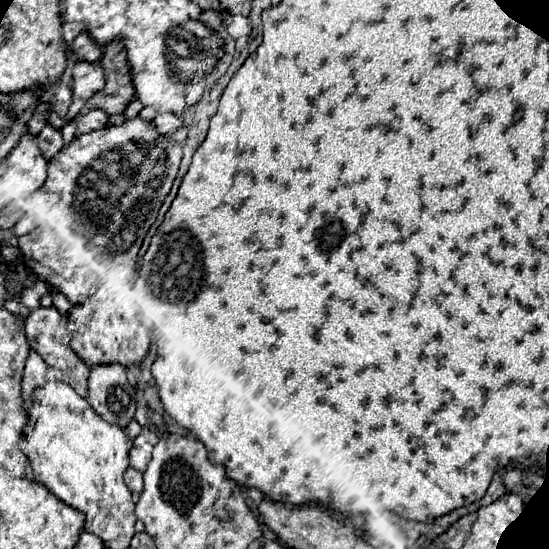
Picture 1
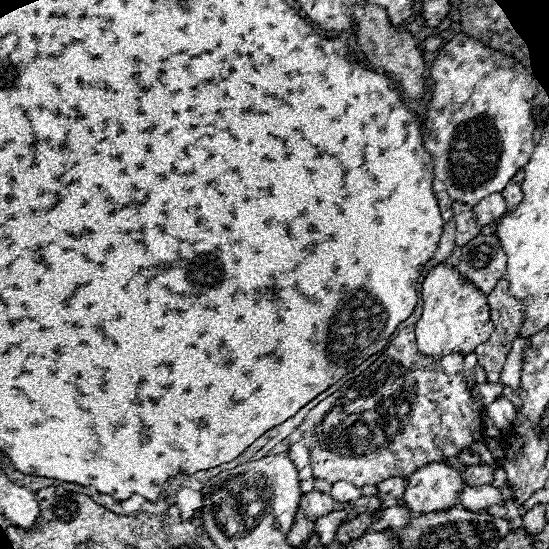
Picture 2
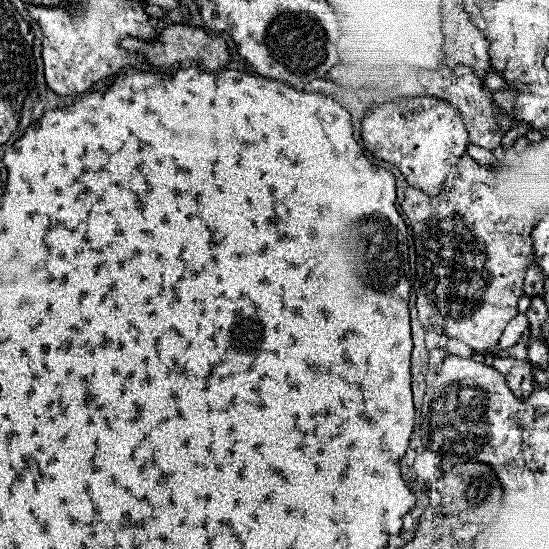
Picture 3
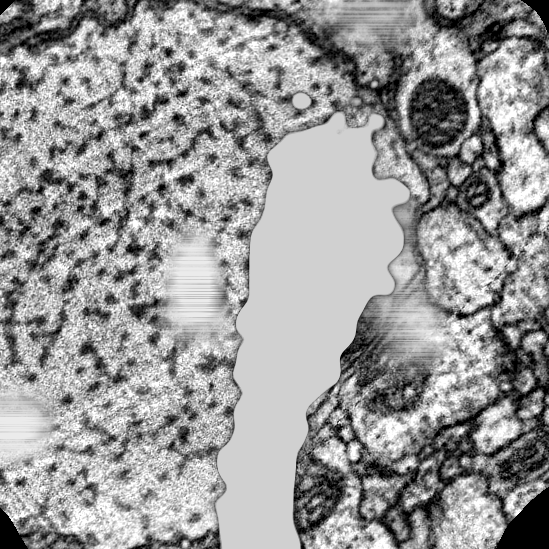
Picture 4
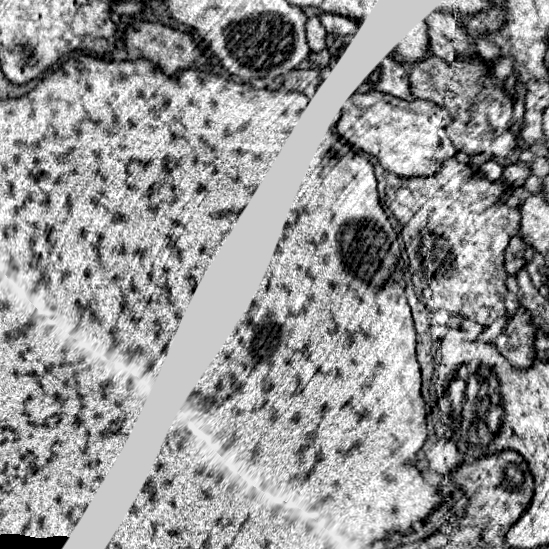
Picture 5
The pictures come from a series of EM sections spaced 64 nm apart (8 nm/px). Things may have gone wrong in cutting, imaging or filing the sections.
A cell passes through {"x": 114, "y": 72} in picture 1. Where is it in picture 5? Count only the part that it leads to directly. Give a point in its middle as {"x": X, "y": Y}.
{"x": 516, "y": 345}

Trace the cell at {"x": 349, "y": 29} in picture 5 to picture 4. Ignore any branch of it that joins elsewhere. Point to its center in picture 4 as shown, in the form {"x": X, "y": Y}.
{"x": 492, "y": 161}

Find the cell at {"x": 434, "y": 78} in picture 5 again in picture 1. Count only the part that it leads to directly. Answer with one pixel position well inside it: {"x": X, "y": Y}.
{"x": 45, "y": 330}

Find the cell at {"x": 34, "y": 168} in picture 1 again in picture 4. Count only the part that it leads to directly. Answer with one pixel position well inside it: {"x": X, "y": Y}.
{"x": 497, "y": 425}

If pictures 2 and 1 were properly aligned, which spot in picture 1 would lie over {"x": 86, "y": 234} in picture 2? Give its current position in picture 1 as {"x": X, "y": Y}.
{"x": 451, "y": 206}

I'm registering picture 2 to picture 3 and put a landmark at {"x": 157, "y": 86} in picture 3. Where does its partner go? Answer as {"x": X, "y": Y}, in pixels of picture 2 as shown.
{"x": 352, "y": 69}

